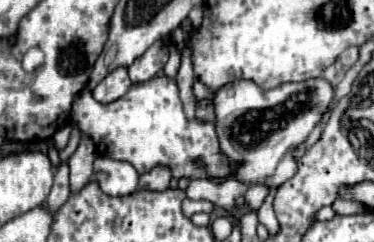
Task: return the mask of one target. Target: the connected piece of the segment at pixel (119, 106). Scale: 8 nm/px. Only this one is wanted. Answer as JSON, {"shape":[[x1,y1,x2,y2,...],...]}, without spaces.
{"shape":[[152,78,142,84,132,84,126,96,110,102,98,104,90,90,84,88,74,98,74,108,70,110,70,120,80,132,88,134,100,156,130,162,140,174,152,170,154,166,170,166,176,178,210,178,210,176,230,176,234,170,226,158,220,154,214,122,186,120,182,102,178,96,178,86,172,78]]}

